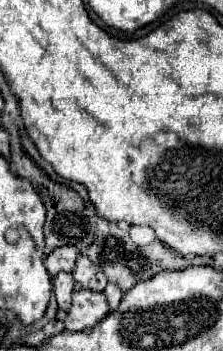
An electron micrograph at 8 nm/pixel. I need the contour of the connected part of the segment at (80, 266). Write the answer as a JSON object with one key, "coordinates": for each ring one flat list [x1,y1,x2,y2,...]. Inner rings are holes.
{"coordinates":[[79,256,75,262,75,270,73,270,73,278,75,282,79,282,83,288,87,290,95,290,95,292,103,292,103,288,107,286,107,278,101,272,99,266,95,266,91,260,87,260,87,256]]}

